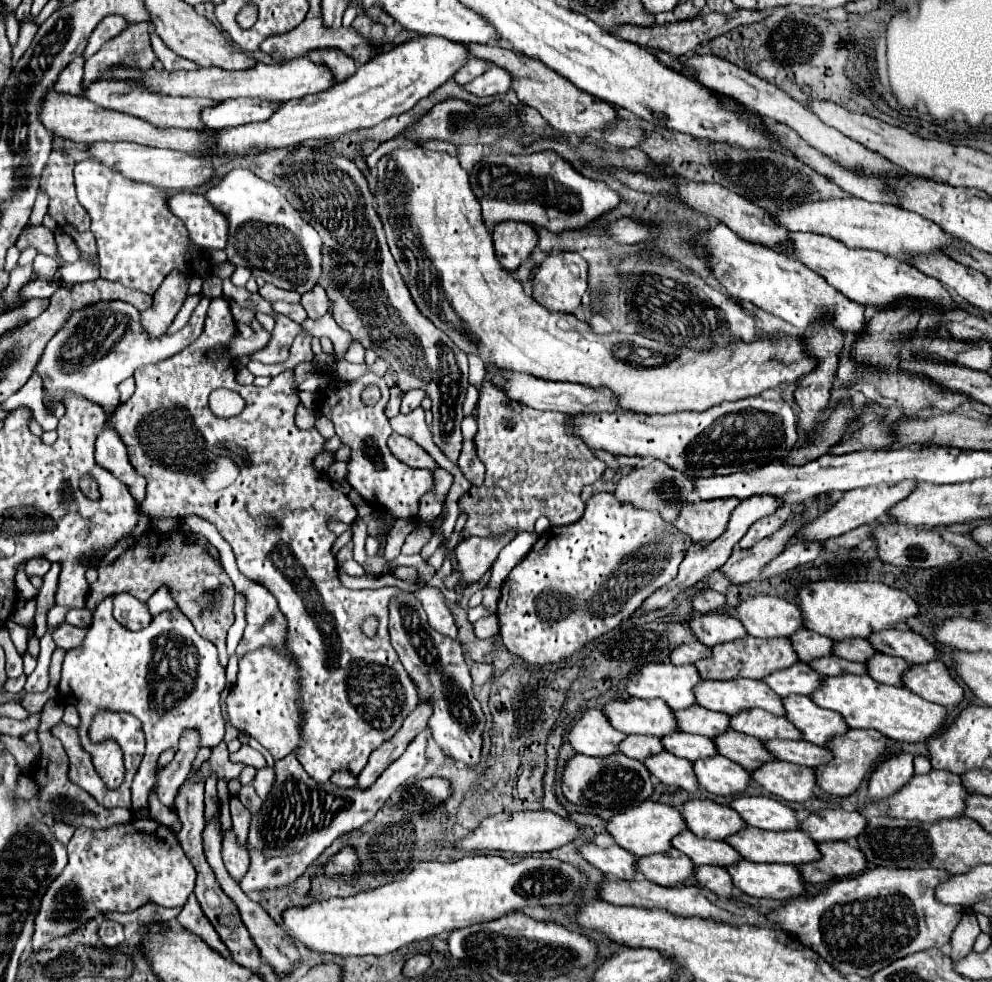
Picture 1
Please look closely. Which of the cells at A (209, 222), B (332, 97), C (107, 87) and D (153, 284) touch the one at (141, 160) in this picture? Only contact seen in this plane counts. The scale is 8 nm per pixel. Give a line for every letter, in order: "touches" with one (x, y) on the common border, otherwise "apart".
A: touches (180, 191)
B: touches (207, 161)
C: apart
D: touches (126, 177)

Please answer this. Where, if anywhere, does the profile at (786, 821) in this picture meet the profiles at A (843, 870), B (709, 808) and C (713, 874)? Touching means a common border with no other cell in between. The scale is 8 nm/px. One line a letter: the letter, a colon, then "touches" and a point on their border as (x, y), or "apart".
A: apart
B: touches (738, 814)
C: apart

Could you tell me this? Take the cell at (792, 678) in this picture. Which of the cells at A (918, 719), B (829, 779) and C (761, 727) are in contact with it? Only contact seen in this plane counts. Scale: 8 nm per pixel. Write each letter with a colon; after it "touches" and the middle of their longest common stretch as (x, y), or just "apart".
A: touches (820, 687)
B: apart
C: apart

